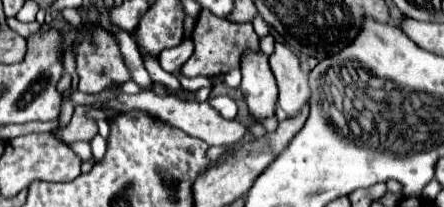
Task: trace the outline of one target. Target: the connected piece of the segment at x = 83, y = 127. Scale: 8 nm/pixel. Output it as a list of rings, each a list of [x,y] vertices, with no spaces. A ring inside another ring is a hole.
[[[77,105],[71,123],[59,133],[63,137],[63,141],[67,143],[75,143],[75,141],[91,141],[95,135],[99,135],[97,123],[95,119],[87,117],[87,107],[85,105]]]

